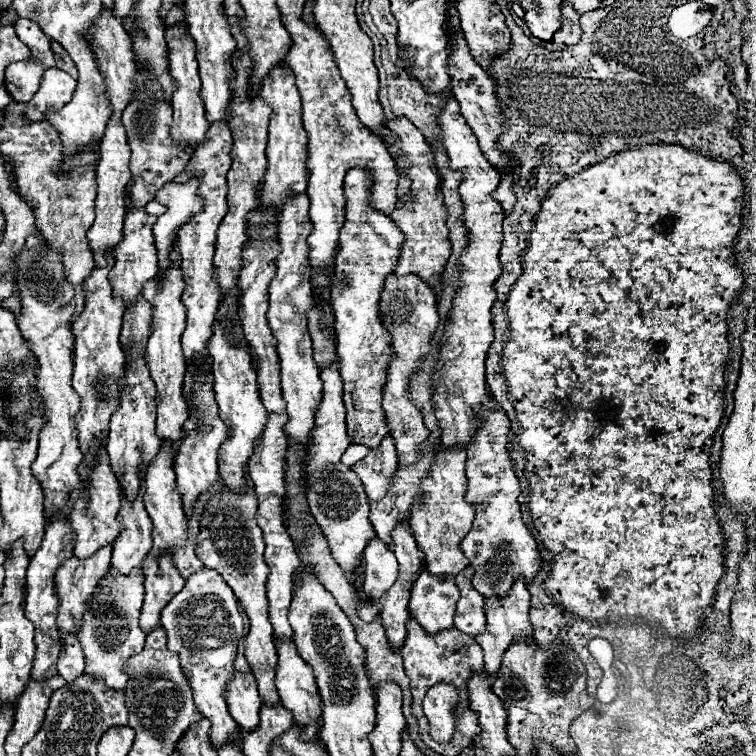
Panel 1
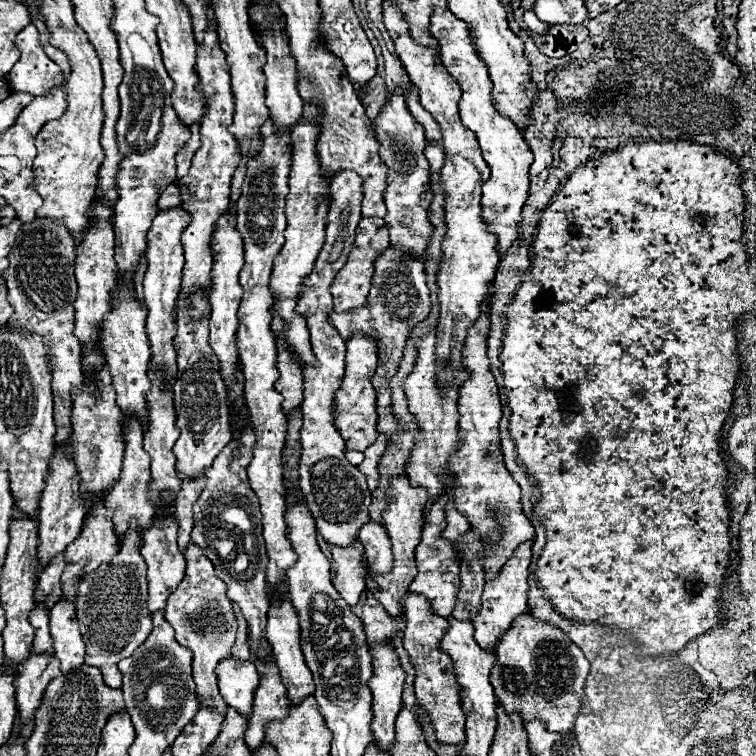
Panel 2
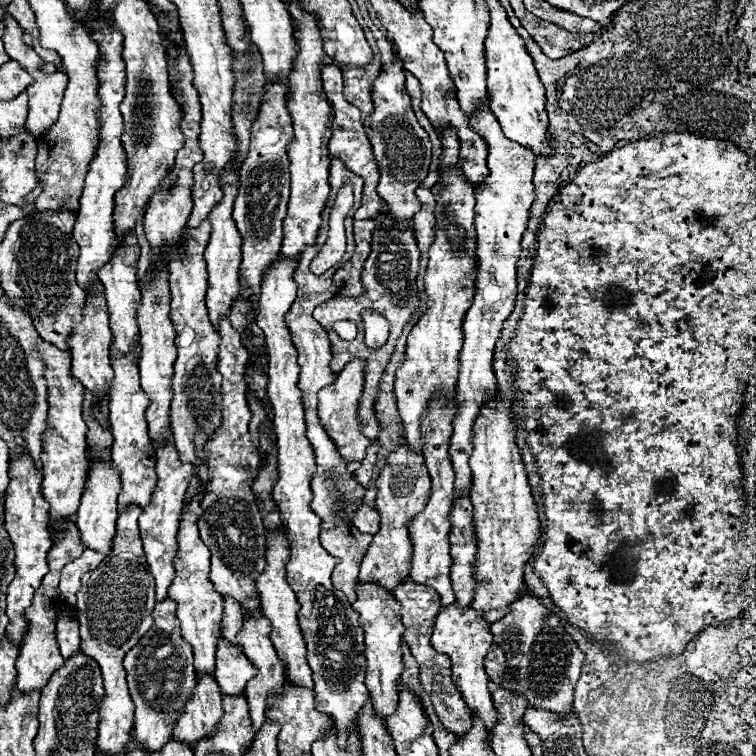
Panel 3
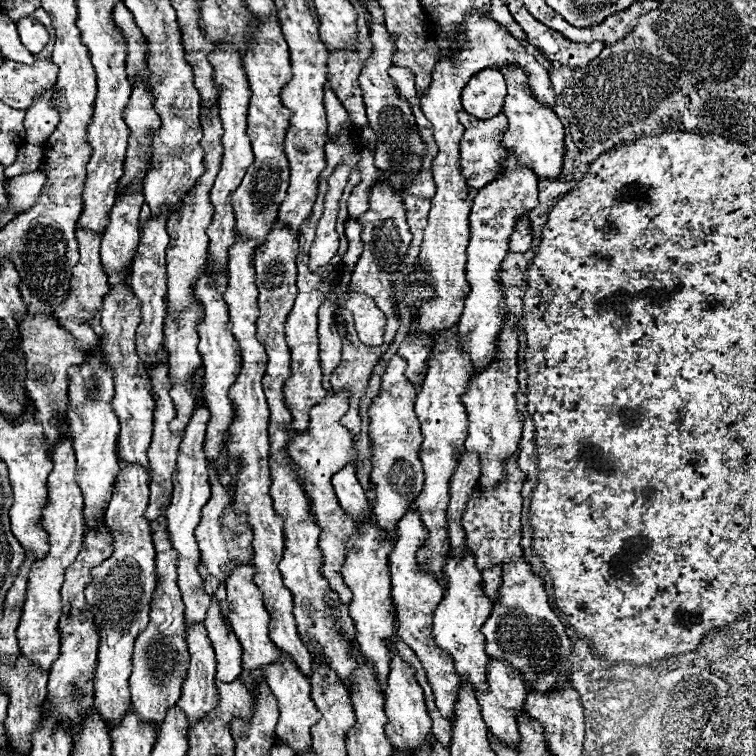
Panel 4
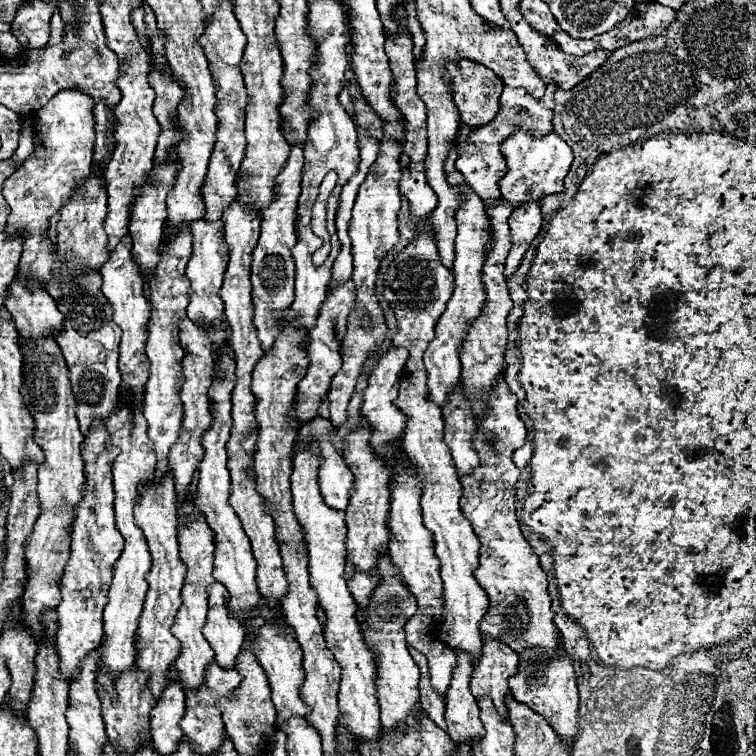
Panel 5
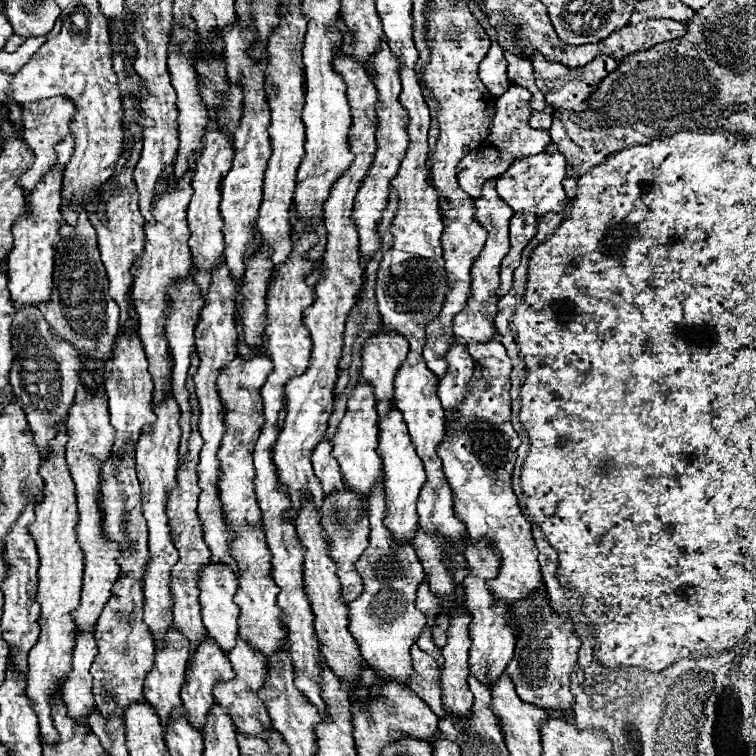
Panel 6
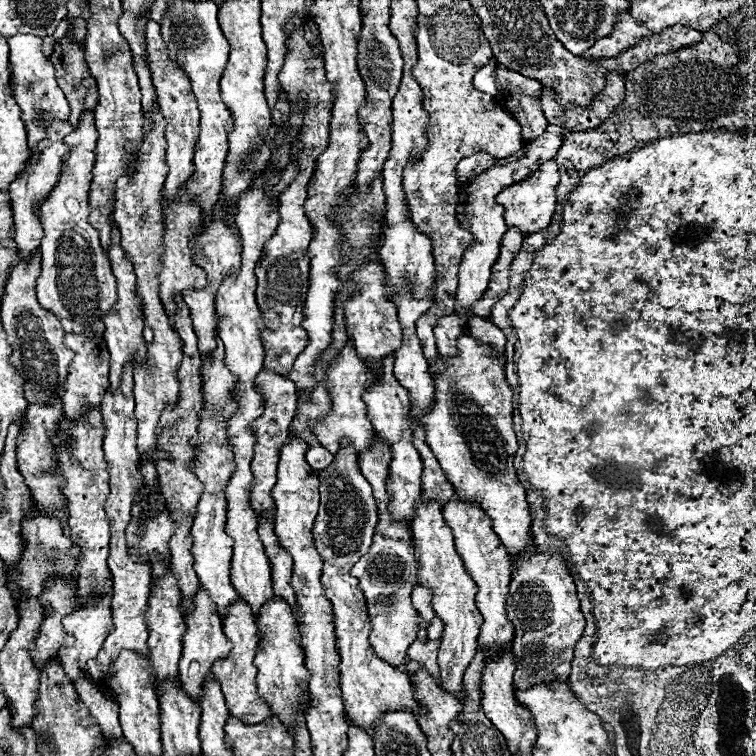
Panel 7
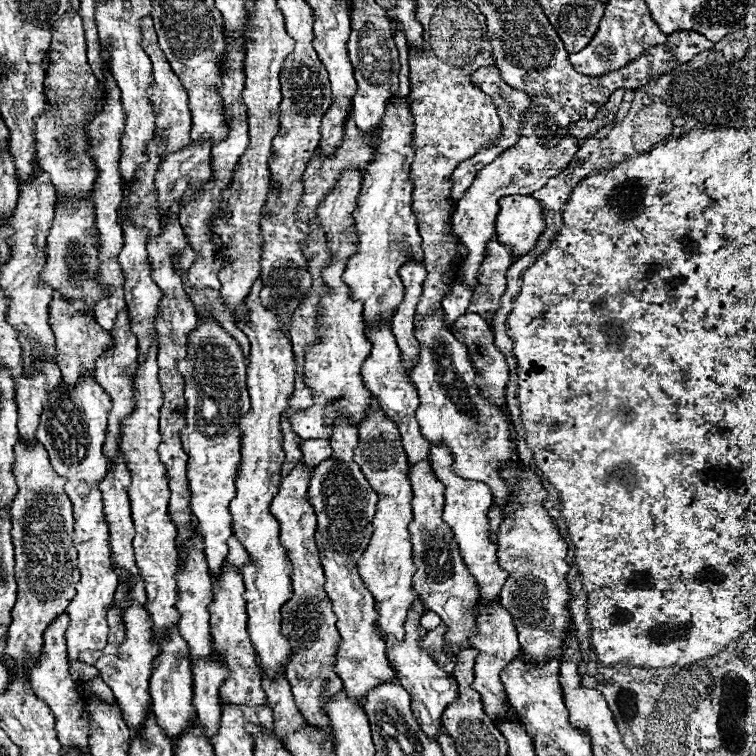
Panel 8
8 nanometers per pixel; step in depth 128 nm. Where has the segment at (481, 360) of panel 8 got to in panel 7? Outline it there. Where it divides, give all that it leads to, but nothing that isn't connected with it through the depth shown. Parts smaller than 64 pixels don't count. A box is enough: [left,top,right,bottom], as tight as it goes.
[464,318,506,356]

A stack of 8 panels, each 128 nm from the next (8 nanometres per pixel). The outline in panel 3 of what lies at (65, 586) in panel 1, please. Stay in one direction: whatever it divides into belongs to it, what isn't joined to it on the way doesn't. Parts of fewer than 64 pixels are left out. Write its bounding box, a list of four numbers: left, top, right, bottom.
[76,392,120,556]

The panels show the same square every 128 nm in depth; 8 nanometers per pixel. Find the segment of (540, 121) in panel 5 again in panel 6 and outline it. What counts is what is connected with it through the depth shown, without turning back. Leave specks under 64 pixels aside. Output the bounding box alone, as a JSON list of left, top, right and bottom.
[458,86,552,198]

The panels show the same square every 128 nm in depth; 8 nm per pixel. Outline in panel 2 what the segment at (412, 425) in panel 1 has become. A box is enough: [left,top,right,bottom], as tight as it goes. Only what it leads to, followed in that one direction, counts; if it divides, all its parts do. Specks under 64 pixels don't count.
[330,246,430,434]

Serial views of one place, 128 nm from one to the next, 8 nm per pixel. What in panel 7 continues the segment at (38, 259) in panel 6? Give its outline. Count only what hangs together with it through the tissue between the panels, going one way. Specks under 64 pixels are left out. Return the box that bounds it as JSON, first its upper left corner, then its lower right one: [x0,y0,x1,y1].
[10,122,74,260]

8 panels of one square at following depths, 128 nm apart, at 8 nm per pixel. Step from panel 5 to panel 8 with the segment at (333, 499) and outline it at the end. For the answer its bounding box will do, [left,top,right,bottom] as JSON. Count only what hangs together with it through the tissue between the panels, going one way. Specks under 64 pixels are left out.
[300,440,332,466]

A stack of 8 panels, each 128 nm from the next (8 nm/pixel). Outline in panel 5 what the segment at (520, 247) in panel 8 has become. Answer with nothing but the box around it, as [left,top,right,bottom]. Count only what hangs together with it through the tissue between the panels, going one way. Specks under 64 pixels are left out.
[500,130,574,204]

